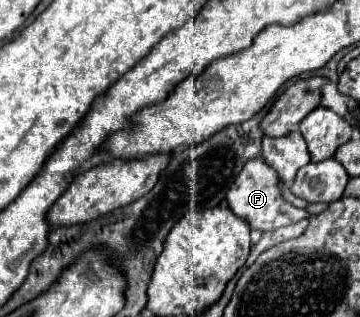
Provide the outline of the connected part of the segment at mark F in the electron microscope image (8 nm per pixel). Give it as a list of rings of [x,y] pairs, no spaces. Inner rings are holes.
[[[261,158],[249,160],[243,170],[239,172],[239,176],[235,178],[231,190],[227,192],[227,204],[233,210],[235,216],[243,218],[245,222],[249,222],[249,226],[253,230],[261,230],[261,232],[273,232],[277,228],[289,226],[299,222],[301,218],[307,218],[309,214],[301,208],[295,208],[293,204],[285,202],[281,198],[279,192],[279,178],[275,176],[275,170],[271,170]]]

